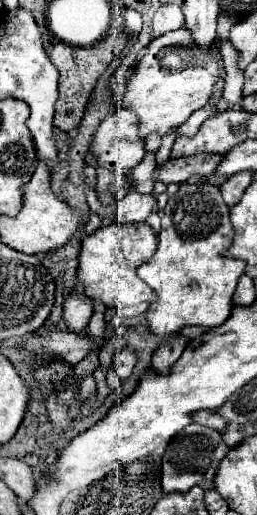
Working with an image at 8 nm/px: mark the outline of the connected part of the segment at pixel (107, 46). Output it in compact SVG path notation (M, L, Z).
M119 34L115 38L103 40L99 44L87 46L87 48L79 48L79 46L69 46L65 42L59 42L53 46L49 58L51 62L57 66L61 78L59 78L59 100L55 104L55 126L63 132L73 132L75 128L79 128L79 122L83 118L85 106L89 102L89 96L99 80L99 76L109 68L109 64L113 62L113 58L117 54L121 54L129 44L127 34Z

